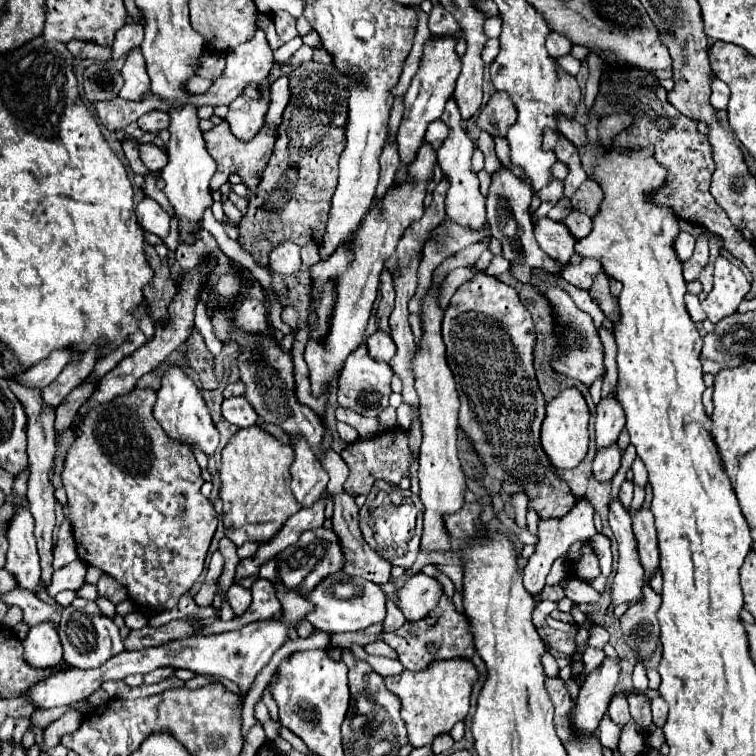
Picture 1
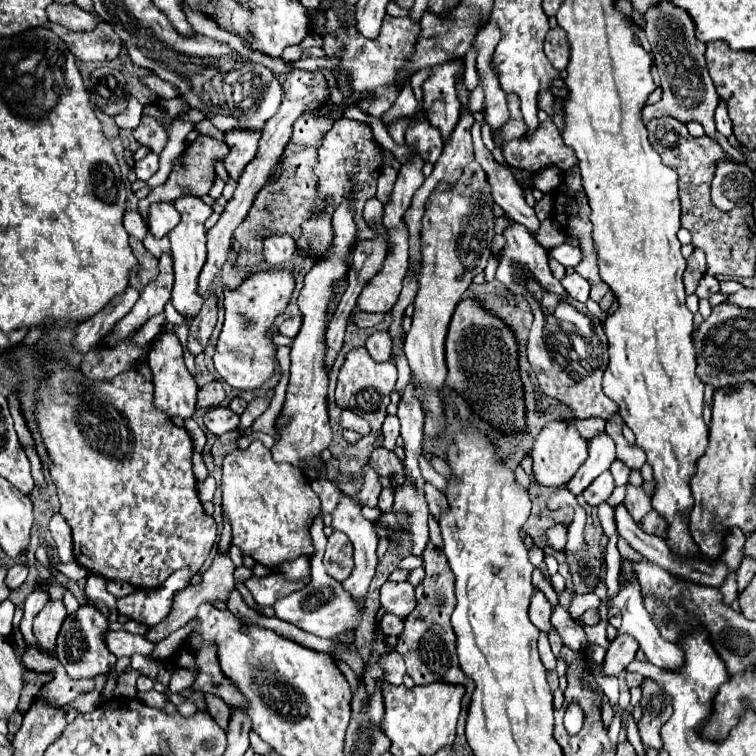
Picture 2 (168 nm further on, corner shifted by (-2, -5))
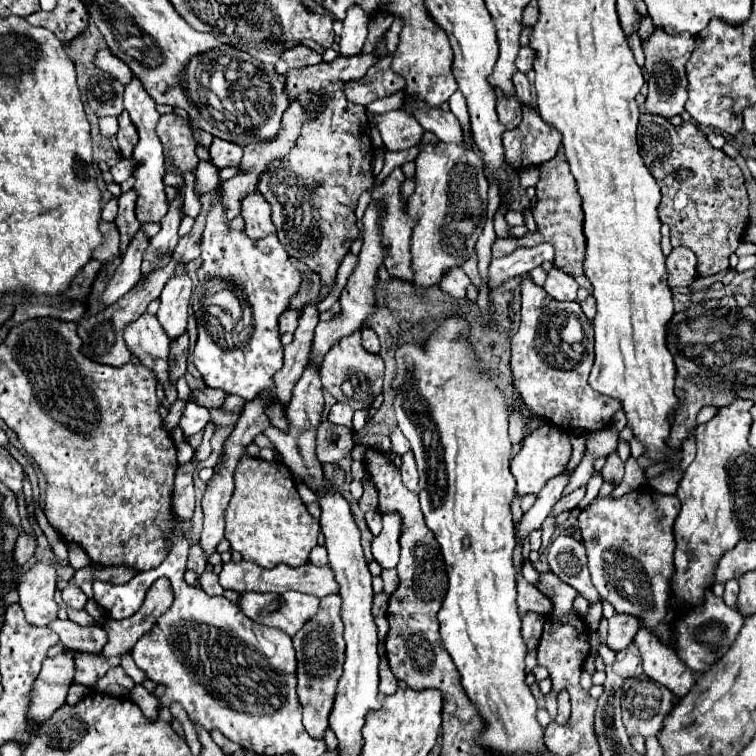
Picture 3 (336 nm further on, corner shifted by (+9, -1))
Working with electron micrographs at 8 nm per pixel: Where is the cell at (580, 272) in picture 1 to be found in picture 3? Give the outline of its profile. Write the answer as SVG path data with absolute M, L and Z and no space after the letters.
M552 269L548 271L544 289L550 297L558 299L558 301L576 301L576 291L578 291L578 283L574 281L574 277L566 275L560 269Z

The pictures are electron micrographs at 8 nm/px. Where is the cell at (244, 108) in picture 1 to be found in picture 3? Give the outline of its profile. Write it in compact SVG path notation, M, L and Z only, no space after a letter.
M214 139L210 145L210 157L212 163L216 163L218 169L222 167L238 167L242 159L242 147L224 139Z

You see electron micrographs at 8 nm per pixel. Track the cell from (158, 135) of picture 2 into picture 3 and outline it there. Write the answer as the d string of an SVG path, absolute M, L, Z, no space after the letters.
M124 111L124 113L118 117L118 121L120 121L120 129L118 129L118 133L116 133L116 139L118 139L120 153L122 153L122 157L130 157L130 155L132 155L132 147L136 145L136 139L138 139L136 127L132 127L132 121L130 121L128 111Z

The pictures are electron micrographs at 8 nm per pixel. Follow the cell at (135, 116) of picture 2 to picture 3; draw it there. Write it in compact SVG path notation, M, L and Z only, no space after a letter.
M102 117L100 119L100 133L104 137L112 137L118 131L118 119L116 117Z

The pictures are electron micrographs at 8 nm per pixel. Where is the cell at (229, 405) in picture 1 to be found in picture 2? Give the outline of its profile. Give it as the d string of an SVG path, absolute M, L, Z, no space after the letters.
M217 407L217 409L211 409L209 413L205 413L203 421L205 421L207 431L211 431L213 435L223 435L231 429L237 429L239 415L235 415L229 407Z

